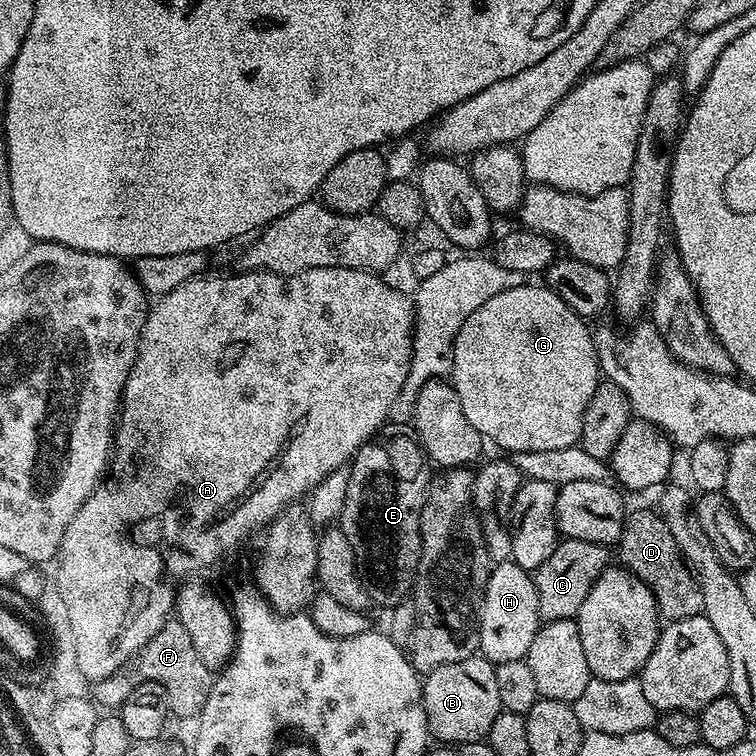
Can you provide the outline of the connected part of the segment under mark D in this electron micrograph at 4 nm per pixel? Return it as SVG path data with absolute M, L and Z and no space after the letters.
M640 508L637 512L629 511L624 518L624 529L618 541L619 548L619 563L629 572L633 572L651 590L656 599L656 608L665 621L681 620L703 613L702 590L698 586L698 582L692 577L691 570L685 566L684 555L678 550L678 542L674 542L674 538L659 511L652 509L651 512L648 508Z

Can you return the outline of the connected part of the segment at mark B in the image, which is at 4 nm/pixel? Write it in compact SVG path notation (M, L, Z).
M477 654L470 658L462 658L462 662L450 662L447 666L438 666L438 670L427 673L423 677L424 709L428 719L428 730L433 737L436 736L441 745L449 744L475 744L483 741L488 735L494 718L502 711L499 700L498 685L495 682L495 667L491 660L485 660Z

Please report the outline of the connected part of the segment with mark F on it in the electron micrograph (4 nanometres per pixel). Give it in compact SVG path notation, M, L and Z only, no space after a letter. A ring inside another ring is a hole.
M172 618L160 627L158 634L154 634L154 638L150 638L140 647L138 658L133 659L130 666L121 668L120 671L104 680L95 681L94 700L101 709L119 710L126 702L126 698L130 698L130 690L134 690L134 686L138 686L143 680L158 682L158 686L166 690L173 717L196 718L206 706L206 698L210 698L213 679L213 673L194 650L193 639L186 634L185 627L176 618Z

